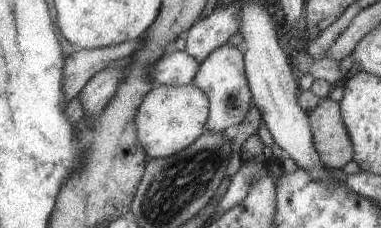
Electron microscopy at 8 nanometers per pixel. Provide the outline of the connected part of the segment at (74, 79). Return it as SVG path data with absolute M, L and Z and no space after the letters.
M138 38L99 49L75 49L65 58L63 88L65 102L69 103L73 98L78 97L88 80L111 62L118 59L128 60L142 43L143 39Z

